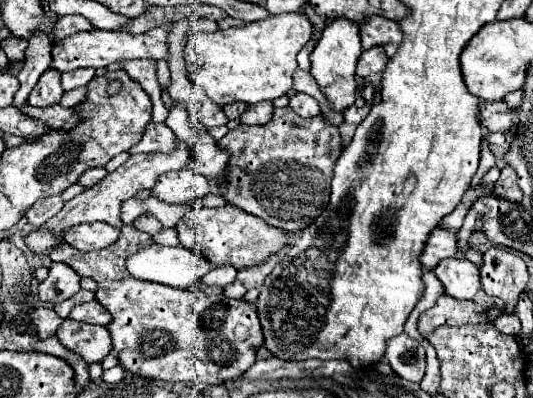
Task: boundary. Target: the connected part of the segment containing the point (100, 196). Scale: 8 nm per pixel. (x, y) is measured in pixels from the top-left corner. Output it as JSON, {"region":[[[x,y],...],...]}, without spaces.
{"region":[[[177,139],[177,145],[171,153],[141,153],[141,155],[131,155],[117,171],[107,173],[107,177],[103,181],[99,181],[97,185],[85,189],[81,195],[73,197],[71,201],[65,203],[65,207],[51,217],[43,227],[39,227],[37,231],[33,231],[25,243],[33,253],[47,253],[51,251],[59,241],[61,241],[61,231],[63,227],[73,227],[79,223],[95,223],[95,221],[105,221],[113,227],[121,227],[121,219],[119,219],[119,209],[121,203],[125,199],[131,199],[135,193],[139,191],[151,191],[155,187],[155,181],[159,175],[167,173],[167,171],[177,171],[183,167],[195,167],[195,159],[191,153],[191,147],[185,141]]]}

